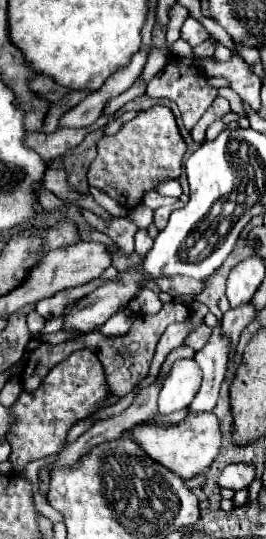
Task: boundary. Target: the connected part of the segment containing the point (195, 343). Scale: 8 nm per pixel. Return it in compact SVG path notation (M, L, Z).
M201 324L199 328L195 328L195 332L189 334L189 338L185 340L185 344L193 346L195 350L199 350L199 348L203 348L203 344L209 340L209 332L211 332L211 330L209 330L205 324Z

